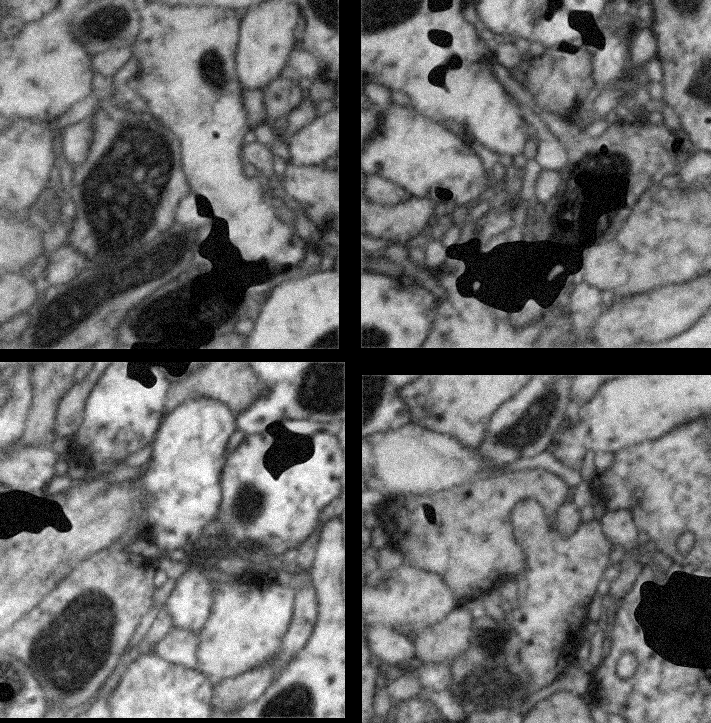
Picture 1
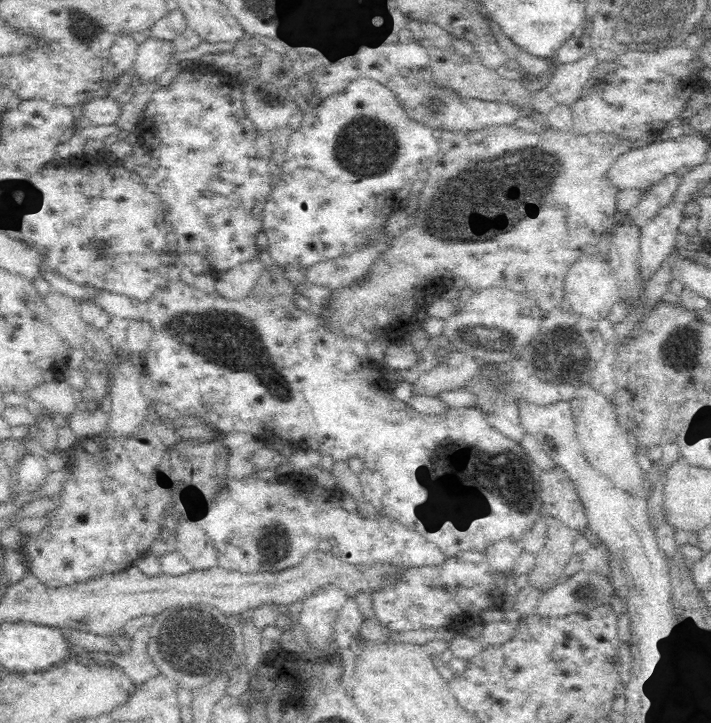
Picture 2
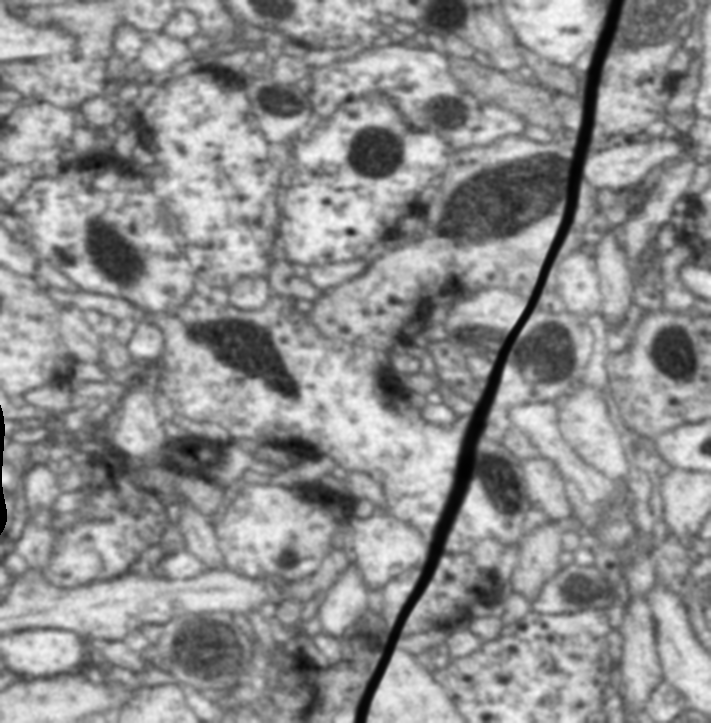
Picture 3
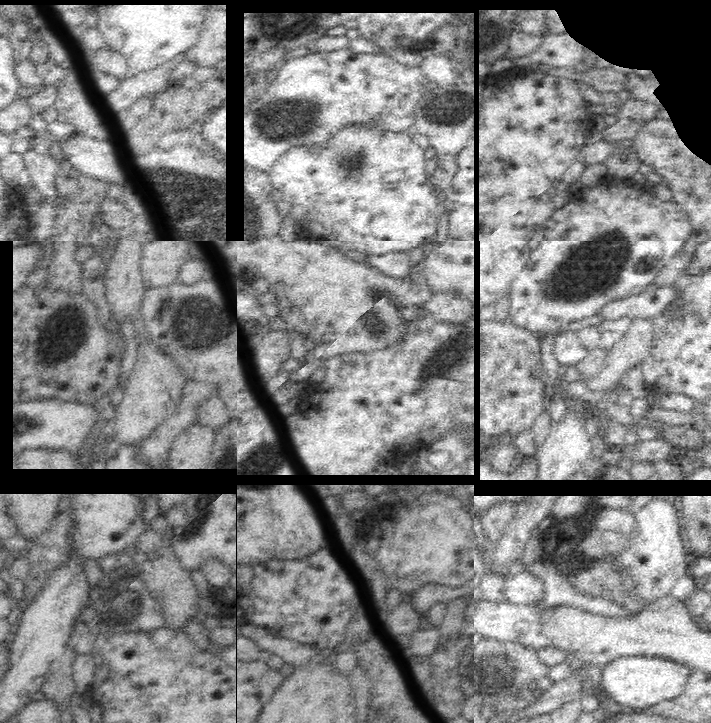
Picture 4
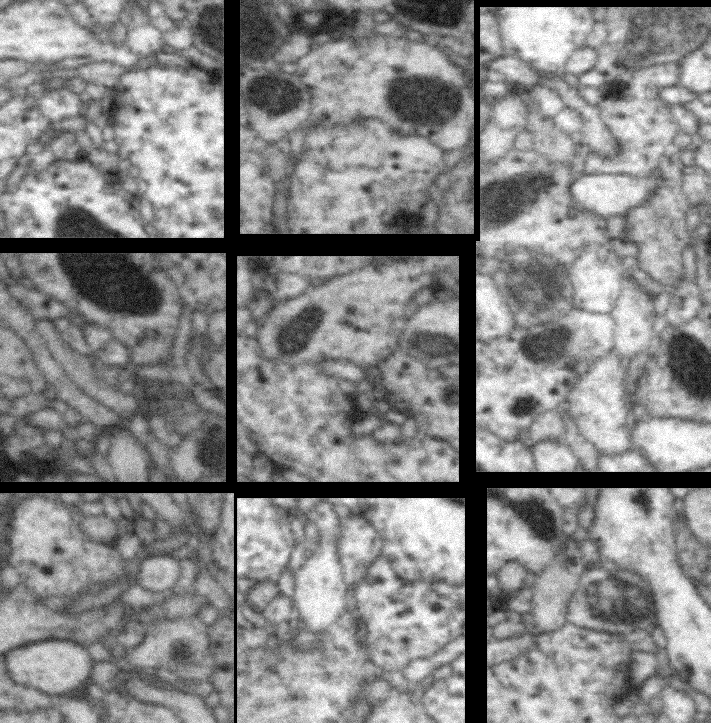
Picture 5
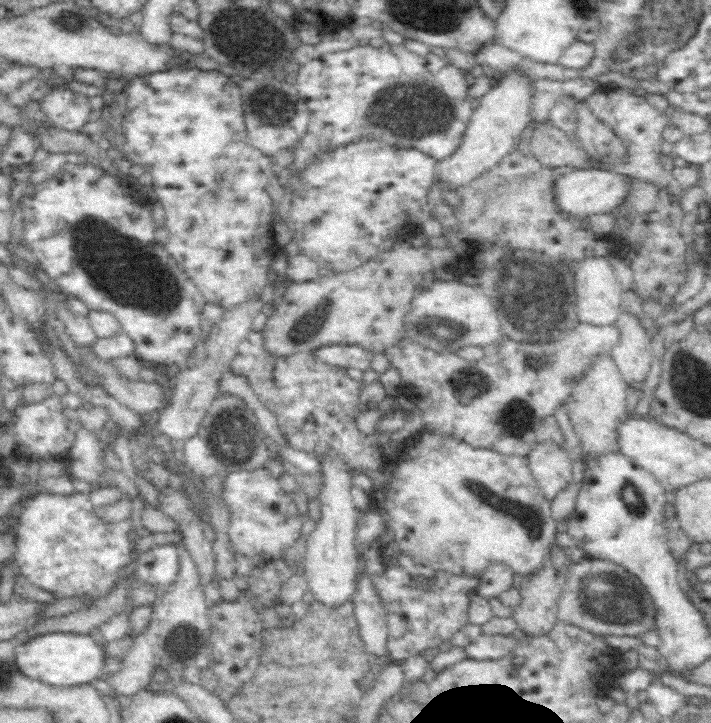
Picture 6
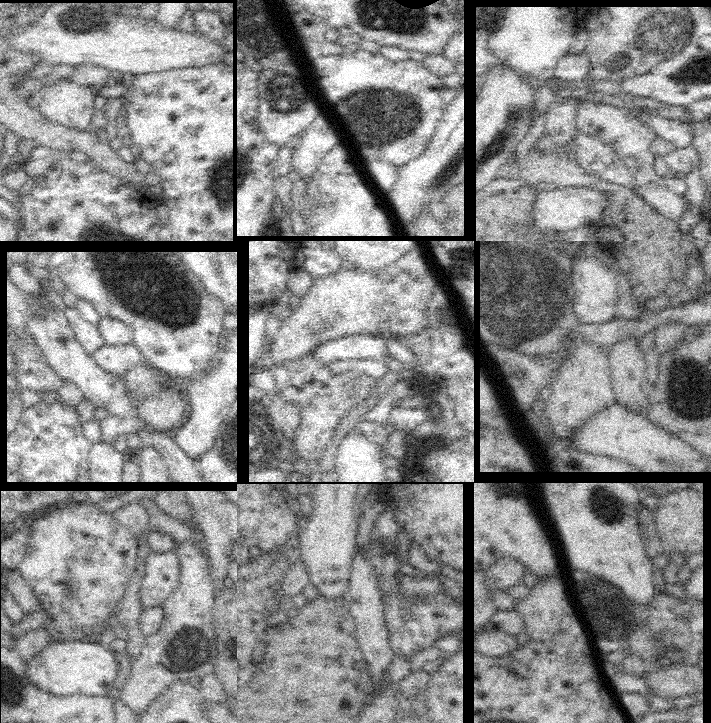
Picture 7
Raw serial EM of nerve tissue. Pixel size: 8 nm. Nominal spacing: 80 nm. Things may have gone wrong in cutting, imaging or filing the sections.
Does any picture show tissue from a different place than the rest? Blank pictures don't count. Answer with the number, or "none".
1

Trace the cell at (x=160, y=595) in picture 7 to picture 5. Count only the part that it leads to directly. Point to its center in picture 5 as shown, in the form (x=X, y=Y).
(x=159, y=573)

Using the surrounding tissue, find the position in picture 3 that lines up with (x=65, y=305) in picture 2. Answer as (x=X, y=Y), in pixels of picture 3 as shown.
(x=74, y=308)

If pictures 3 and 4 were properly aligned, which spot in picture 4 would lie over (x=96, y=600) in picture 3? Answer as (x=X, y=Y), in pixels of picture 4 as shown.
(x=600, y=625)

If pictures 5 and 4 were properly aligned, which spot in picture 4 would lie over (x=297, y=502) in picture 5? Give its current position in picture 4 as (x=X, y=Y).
(x=380, y=506)

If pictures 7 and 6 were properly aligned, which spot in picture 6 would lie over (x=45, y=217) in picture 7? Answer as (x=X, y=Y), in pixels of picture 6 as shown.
(x=42, y=218)

